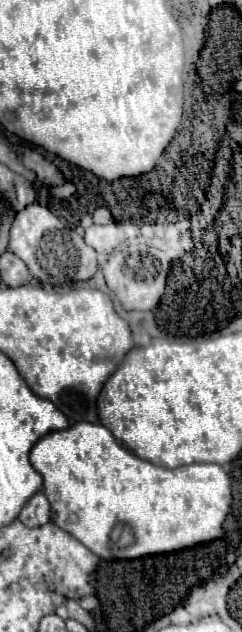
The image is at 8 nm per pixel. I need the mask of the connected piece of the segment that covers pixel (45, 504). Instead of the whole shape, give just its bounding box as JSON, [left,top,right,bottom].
[19,492,51,526]

